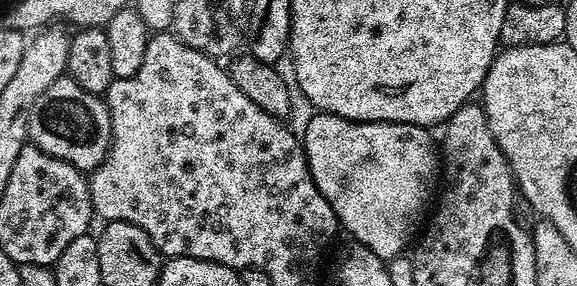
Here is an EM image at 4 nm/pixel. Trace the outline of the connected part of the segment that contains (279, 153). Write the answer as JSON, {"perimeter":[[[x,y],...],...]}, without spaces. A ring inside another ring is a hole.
{"perimeter":[[[173,34],[154,35],[150,39],[147,58],[143,58],[139,74],[126,80],[114,79],[107,93],[109,113],[113,119],[113,147],[110,148],[105,163],[92,173],[91,187],[93,208],[102,221],[135,224],[138,228],[144,228],[158,250],[166,257],[190,256],[192,260],[212,260],[215,264],[221,264],[225,260],[225,252],[229,252],[229,248],[225,248],[225,236],[229,236],[229,244],[265,244],[265,208],[313,208],[317,216],[337,214],[313,180],[302,141],[298,137],[296,140],[284,128],[286,125],[280,119],[265,113],[251,102],[250,98],[239,90],[230,73],[224,67],[221,69],[212,58],[212,55],[187,47]]]}

